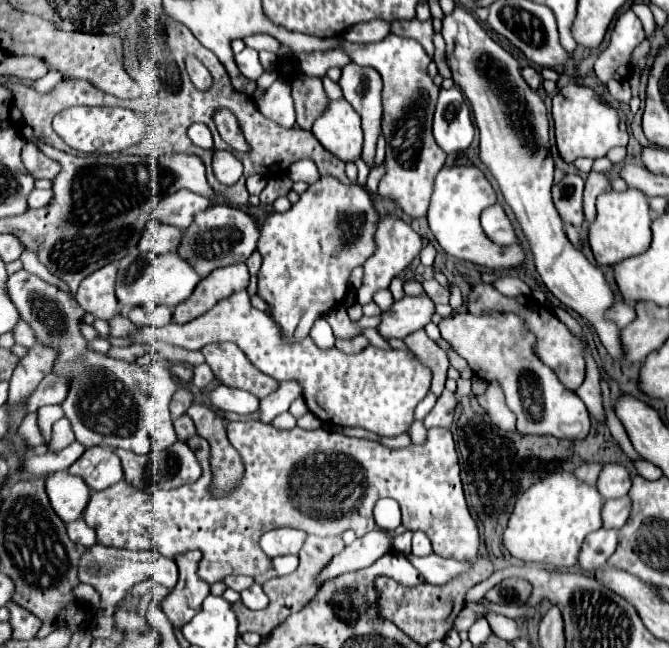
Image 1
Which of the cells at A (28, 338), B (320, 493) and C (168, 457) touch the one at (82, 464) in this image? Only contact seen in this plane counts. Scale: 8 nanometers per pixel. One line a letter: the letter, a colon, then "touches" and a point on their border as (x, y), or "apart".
A: apart
B: touches (108, 486)
C: touches (120, 462)

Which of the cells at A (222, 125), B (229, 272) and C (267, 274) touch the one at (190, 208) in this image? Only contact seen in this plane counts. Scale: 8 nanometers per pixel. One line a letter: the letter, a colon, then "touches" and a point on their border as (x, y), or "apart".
A: apart
B: apart
C: apart

